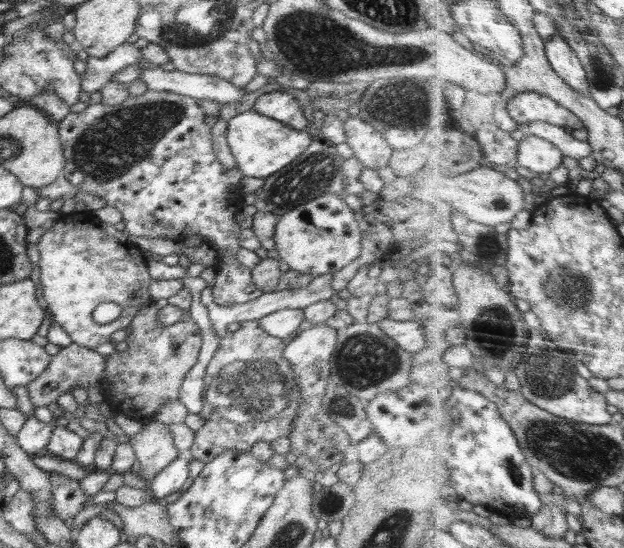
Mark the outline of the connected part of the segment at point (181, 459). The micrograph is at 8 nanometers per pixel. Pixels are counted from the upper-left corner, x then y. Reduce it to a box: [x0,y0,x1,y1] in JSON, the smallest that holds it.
[148,455,189,500]

